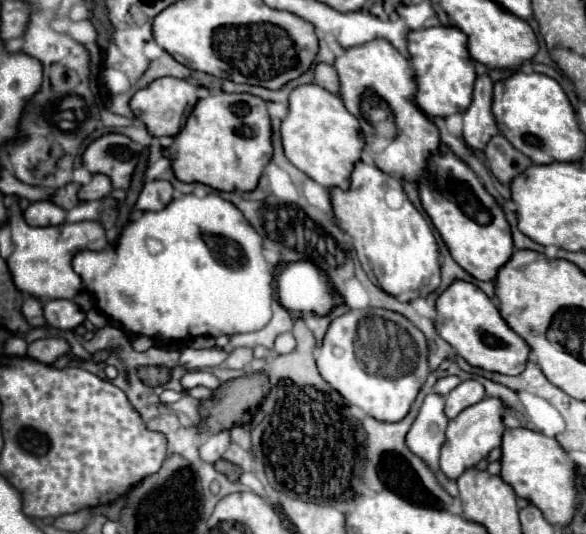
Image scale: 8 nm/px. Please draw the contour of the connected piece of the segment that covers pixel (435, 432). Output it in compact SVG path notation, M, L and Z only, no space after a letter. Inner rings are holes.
M429 394L423 404L421 410L407 434L407 446L413 454L417 454L419 458L423 458L439 476L439 482L443 484L443 488L451 494L451 496L459 496L457 484L453 480L447 480L441 472L439 472L439 450L441 444L445 440L445 426L447 426L447 418L443 414L443 396L439 394Z

